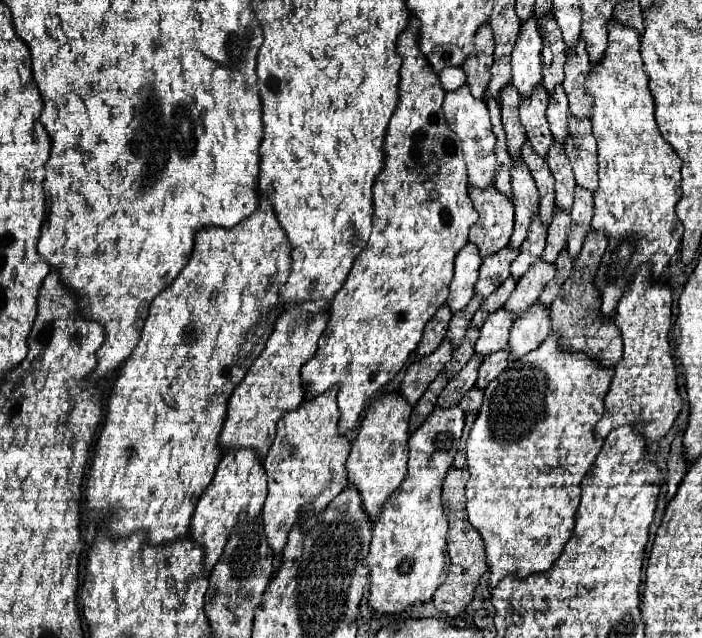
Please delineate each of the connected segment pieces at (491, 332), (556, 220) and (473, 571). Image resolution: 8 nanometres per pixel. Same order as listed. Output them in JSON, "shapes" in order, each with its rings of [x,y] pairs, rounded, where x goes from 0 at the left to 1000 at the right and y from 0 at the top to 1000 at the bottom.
{"shapes":[[[[719,484],[699,491],[685,513],[685,525],[682,525],[682,534],[677,541],[677,553],[685,560],[694,560],[705,550],[719,547],[731,503],[734,503],[734,494],[728,494]]],[[[791,331],[788,346],[779,359],[779,387],[771,400],[771,406],[776,406],[779,412],[791,412],[793,400],[808,387],[808,368],[811,368],[811,350],[813,350],[813,337],[811,331]]],[[[642,732],[637,738],[634,754],[631,754],[631,792],[637,798],[637,813],[640,813],[637,867],[640,867],[640,876],[642,876],[642,889],[640,889],[640,901],[637,901],[634,914],[617,933],[617,948],[642,970],[654,967],[662,958],[662,951],[671,945],[674,926],[682,917],[685,901],[694,895],[688,845],[665,817],[665,801],[662,801],[662,757],[665,757],[665,751],[668,751],[665,735]]]]}

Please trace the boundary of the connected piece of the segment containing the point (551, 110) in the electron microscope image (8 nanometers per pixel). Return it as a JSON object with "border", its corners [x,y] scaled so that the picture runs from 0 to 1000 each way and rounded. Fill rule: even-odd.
{"border":[[[791,136],[791,149],[785,149],[782,155],[782,168],[779,168],[779,187],[782,187],[782,199],[785,208],[791,215],[793,224],[805,227],[808,215],[811,215],[811,168],[808,168],[808,149],[799,136]]]}

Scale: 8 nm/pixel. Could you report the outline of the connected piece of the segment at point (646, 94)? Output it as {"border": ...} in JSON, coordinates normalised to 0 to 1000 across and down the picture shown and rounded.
{"border":[[[868,33],[868,74],[856,102],[842,108],[833,130],[848,158],[842,193],[853,237],[853,296],[842,356],[859,362],[868,375],[848,431],[859,500],[870,500],[893,440],[910,415],[927,415],[930,437],[944,428],[973,368],[973,353],[962,337],[962,321],[970,312],[970,249],[936,202],[933,155],[916,111],[910,67],[910,55],[899,42],[876,42],[876,33]]]}

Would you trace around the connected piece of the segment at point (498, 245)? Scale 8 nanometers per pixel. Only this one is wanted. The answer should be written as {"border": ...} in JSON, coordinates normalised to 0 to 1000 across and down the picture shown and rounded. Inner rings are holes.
{"border":[[[668,293],[668,309],[682,334],[682,346],[668,359],[668,378],[679,384],[685,403],[711,397],[731,365],[731,318],[697,293],[694,299],[677,299]]]}

